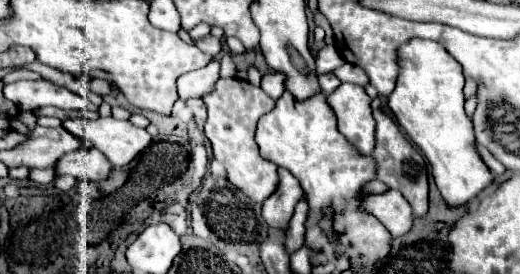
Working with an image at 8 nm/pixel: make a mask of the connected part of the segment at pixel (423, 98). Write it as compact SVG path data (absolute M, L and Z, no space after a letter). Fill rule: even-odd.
M412 37L398 47L398 79L396 89L388 95L388 109L410 141L422 149L432 165L436 187L454 207L474 199L494 177L474 149L474 131L464 113L462 89L462 65L438 41Z

